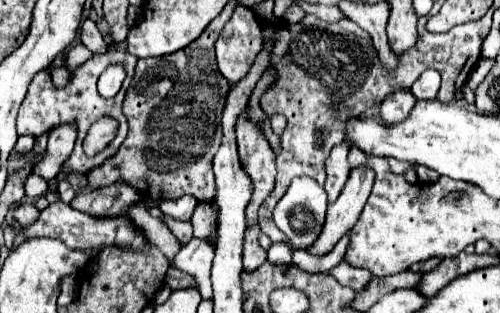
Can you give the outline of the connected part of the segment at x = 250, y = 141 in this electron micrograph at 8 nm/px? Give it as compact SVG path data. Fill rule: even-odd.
M242 113L240 121L236 123L236 137L238 137L240 165L246 171L246 175L252 179L252 185L254 185L254 193L252 193L252 199L246 209L246 225L254 227L258 207L274 189L276 155L270 149L264 135L258 131L258 127L246 119L246 113Z

